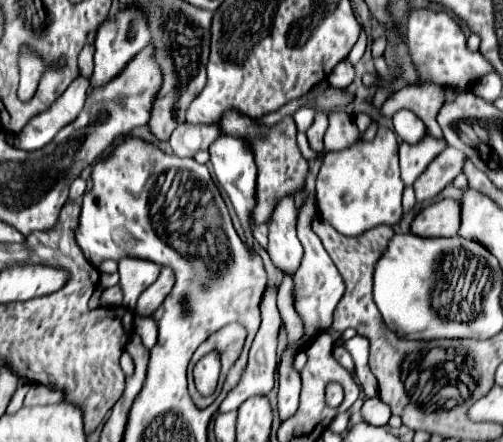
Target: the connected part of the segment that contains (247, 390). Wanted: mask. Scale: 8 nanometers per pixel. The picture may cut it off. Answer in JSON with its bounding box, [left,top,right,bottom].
[219,287,281,413]

